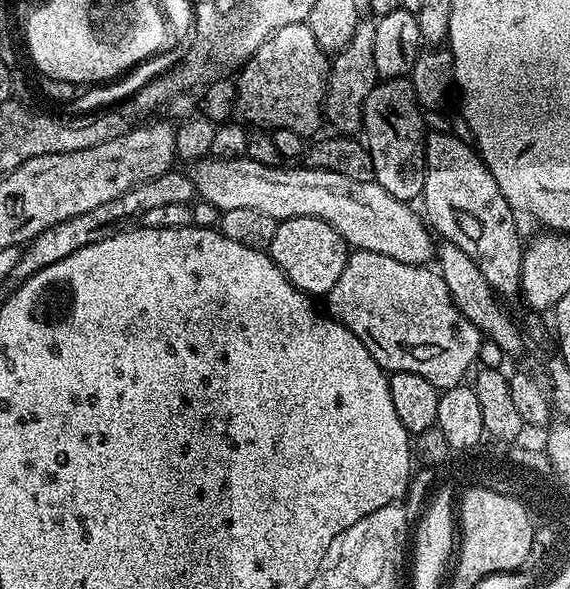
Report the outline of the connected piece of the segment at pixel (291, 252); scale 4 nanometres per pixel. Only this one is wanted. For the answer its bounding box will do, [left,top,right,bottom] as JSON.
[269,215,349,297]

